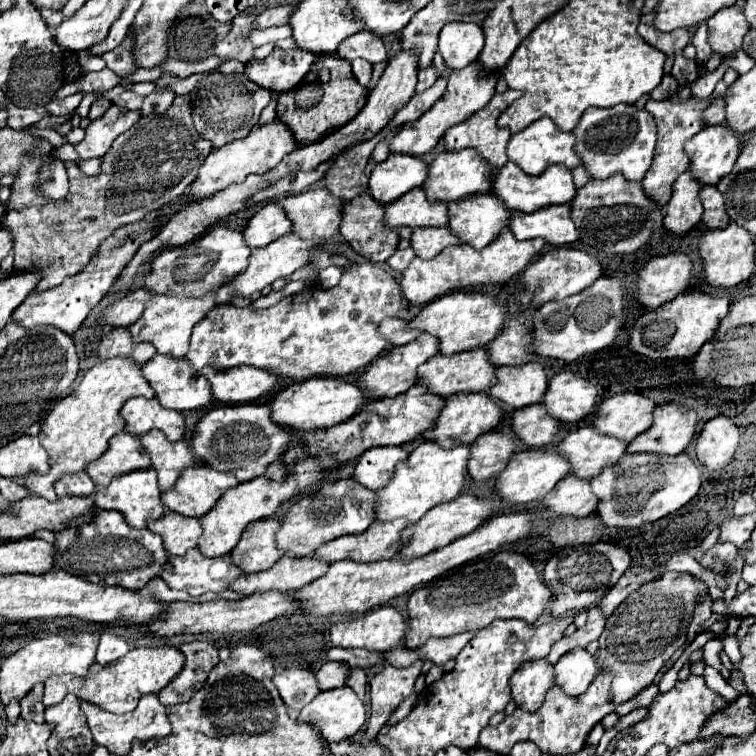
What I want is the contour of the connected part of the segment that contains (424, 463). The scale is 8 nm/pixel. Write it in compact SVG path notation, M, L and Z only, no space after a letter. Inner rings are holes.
M424 440L416 450L410 452L408 460L398 464L396 466L396 472L394 472L394 480L378 490L378 520L380 522L388 522L388 520L396 520L396 518L408 518L412 524L418 522L432 506L436 504L442 504L442 502L450 502L454 500L462 486L464 486L464 480L466 480L466 466L468 466L468 460L470 460L470 444L452 444L450 448L442 448L438 442L432 442L432 440Z

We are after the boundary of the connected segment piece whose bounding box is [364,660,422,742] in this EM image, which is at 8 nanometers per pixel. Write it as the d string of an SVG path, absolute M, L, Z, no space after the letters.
M414 662L406 668L384 666L370 680L370 720L364 730L364 740L374 742L380 728L388 722L390 714L398 708L398 704L414 692L416 678L422 672L422 662Z

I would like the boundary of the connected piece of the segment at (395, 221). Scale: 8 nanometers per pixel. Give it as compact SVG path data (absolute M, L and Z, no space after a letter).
M414 188L406 192L402 198L386 206L388 226L400 228L408 226L448 226L448 204L432 202L426 198L422 188Z

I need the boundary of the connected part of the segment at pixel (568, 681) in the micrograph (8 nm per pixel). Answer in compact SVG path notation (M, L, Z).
M576 648L564 654L556 666L556 684L570 696L578 696L596 678L598 670L598 658L596 654L590 654L586 648Z

